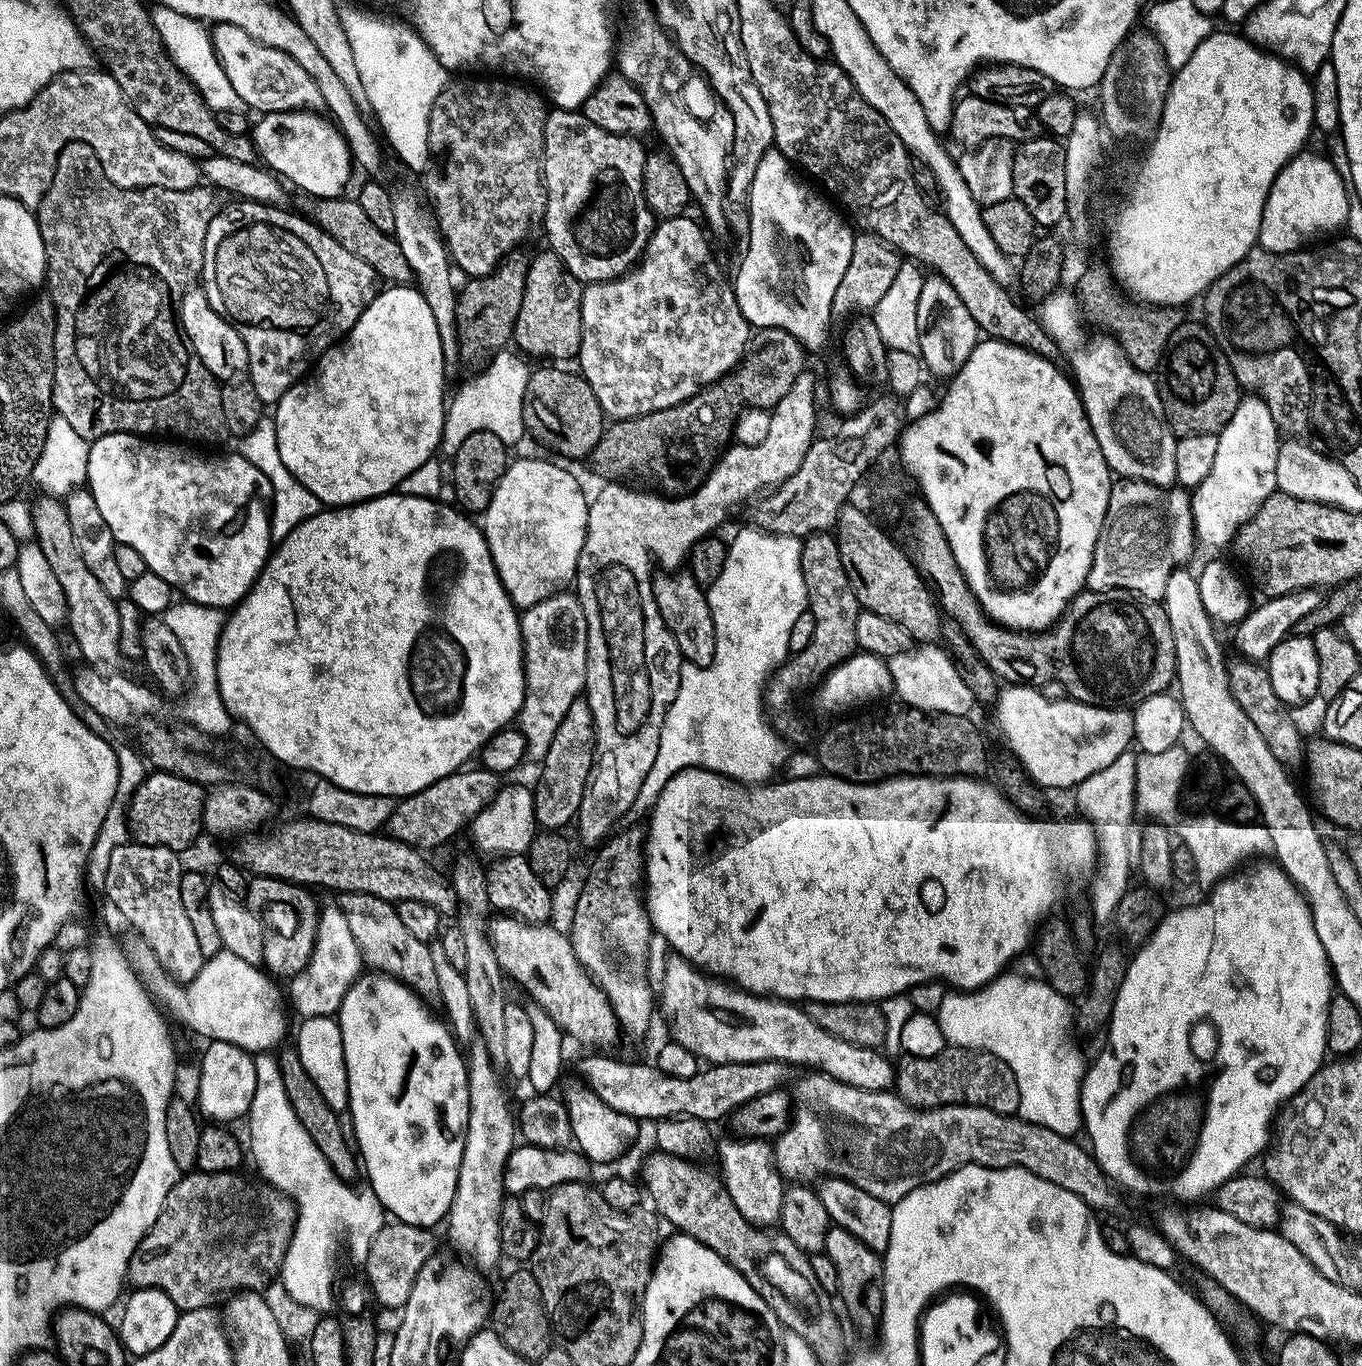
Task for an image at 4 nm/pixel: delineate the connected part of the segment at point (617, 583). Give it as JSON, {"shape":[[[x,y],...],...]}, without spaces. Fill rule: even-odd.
{"shape":[[[811,371],[802,373],[794,386],[790,386],[786,398],[782,398],[782,402],[778,402],[770,411],[770,431],[766,439],[758,446],[733,443],[725,447],[704,481],[687,494],[671,496],[656,490],[641,490],[624,482],[608,482],[596,497],[591,497],[586,538],[574,577],[574,595],[580,599],[588,627],[583,695],[594,718],[596,735],[592,772],[574,824],[580,827],[581,838],[591,846],[599,845],[609,835],[610,828],[619,816],[633,811],[638,790],[642,790],[642,782],[646,782],[646,774],[650,774],[650,766],[654,766],[654,758],[658,758],[658,742],[664,719],[680,685],[682,657],[678,642],[674,642],[666,622],[662,622],[662,614],[654,598],[652,556],[661,564],[661,569],[679,569],[689,559],[694,545],[704,537],[711,537],[717,531],[715,528],[722,527],[739,504],[746,503],[748,499],[751,501],[765,490],[786,482],[786,478],[790,478],[790,474],[802,466],[802,458],[806,458],[806,450],[810,450],[816,434],[816,380],[811,376]]]}

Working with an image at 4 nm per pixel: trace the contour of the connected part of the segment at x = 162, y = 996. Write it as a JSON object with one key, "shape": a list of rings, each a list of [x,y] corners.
{"shape":[[[133,935],[131,939],[123,941],[124,959],[136,973],[148,995],[169,1017],[172,1015],[190,1031],[205,1036],[205,1041],[230,1042],[253,1054],[271,1053],[281,1043],[279,1040],[288,1028],[284,1021],[286,1000],[282,995],[282,988],[276,985],[279,983],[267,971],[238,958],[238,954],[222,950],[207,957],[202,970],[198,970],[192,981],[184,983],[169,976],[162,962],[154,958],[154,950],[150,950],[142,937]]]}

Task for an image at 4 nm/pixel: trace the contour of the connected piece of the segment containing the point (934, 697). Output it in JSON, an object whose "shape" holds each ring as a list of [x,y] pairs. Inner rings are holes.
{"shape":[[[924,642],[916,646],[916,649],[914,648],[896,652],[893,656],[887,657],[895,695],[911,708],[917,708],[923,712],[968,716],[971,708],[974,708],[972,694],[969,687],[958,676],[955,662],[947,651],[932,642]]]}

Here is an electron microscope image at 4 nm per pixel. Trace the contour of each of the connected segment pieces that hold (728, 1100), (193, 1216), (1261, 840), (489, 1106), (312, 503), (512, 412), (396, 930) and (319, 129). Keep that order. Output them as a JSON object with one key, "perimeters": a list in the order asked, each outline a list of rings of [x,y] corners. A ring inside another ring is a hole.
{"perimeters":[[[[592,1054],[580,1060],[579,1079],[606,1105],[639,1122],[657,1122],[672,1117],[688,1117],[705,1122],[731,1117],[750,1098],[783,1089],[789,1083],[789,1065],[780,1060],[759,1060],[741,1064],[713,1064],[696,1072],[694,1078],[670,1078],[648,1064],[631,1064],[615,1060],[612,1054]],[[784,1083],[786,1083],[784,1085]]],[[[193,1170],[187,1174],[181,1175],[177,1179],[175,1186],[170,1190],[170,1194],[166,1194],[166,1202],[162,1206],[162,1210],[158,1214],[158,1218],[154,1222],[154,1226],[148,1231],[147,1236],[142,1238],[142,1242],[134,1250],[134,1254],[128,1263],[127,1283],[133,1289],[137,1288],[157,1288],[162,1290],[170,1298],[170,1302],[174,1302],[174,1306],[180,1312],[189,1312],[190,1310],[198,1310],[199,1308],[207,1308],[213,1303],[219,1292],[223,1294],[235,1294],[238,1292],[259,1292],[265,1291],[271,1280],[275,1281],[280,1274],[280,1267],[284,1261],[286,1250],[290,1246],[290,1238],[294,1234],[294,1226],[296,1225],[296,1204],[287,1194],[280,1192],[270,1183],[263,1179],[247,1180],[246,1177],[240,1176],[239,1171],[234,1172],[202,1172]]],[[[1219,815],[1212,816],[1196,816],[1193,820],[1188,820],[1180,828],[1180,836],[1178,832],[1178,840],[1183,848],[1190,850],[1190,858],[1194,858],[1194,866],[1196,867],[1197,881],[1202,885],[1215,886],[1222,880],[1229,879],[1241,867],[1243,860],[1251,861],[1253,858],[1260,858],[1265,854],[1271,853],[1272,843],[1270,842],[1270,830],[1266,830],[1263,823],[1255,824],[1235,824],[1229,820],[1221,818]]],[[[473,1043],[466,1056],[468,1065],[468,1093],[470,1114],[464,1135],[462,1166],[458,1168],[458,1182],[454,1202],[446,1217],[448,1240],[464,1256],[473,1260],[477,1269],[492,1268],[502,1260],[500,1251],[500,1211],[506,1199],[504,1167],[513,1148],[518,1144],[518,1124],[514,1112],[508,1109],[508,1096],[504,1093],[501,1073],[488,1057],[486,1046]]],[[[275,419],[260,420],[258,426],[254,426],[254,430],[250,430],[250,434],[239,437],[238,444],[240,444],[239,455],[245,456],[251,464],[258,466],[258,470],[262,470],[262,474],[266,474],[272,487],[270,523],[273,541],[284,540],[286,534],[290,534],[290,530],[294,530],[294,526],[298,526],[306,518],[322,511],[320,499],[314,494],[310,494],[310,490],[306,490],[306,486],[302,486],[302,482],[298,482],[298,478],[294,478],[294,474],[290,474],[290,470],[286,470],[286,462],[282,462],[282,454],[278,454]]],[[[501,350],[492,355],[491,360],[479,369],[477,376],[472,376],[456,392],[456,397],[449,399],[444,413],[444,433],[440,439],[439,451],[450,458],[470,438],[470,434],[489,432],[498,434],[502,442],[515,446],[520,439],[525,439],[526,429],[522,418],[522,406],[526,394],[526,382],[530,371],[523,355],[512,350]]],[[[341,892],[338,903],[350,926],[350,934],[354,934],[354,942],[358,942],[360,959],[369,969],[393,976],[421,998],[439,997],[438,979],[428,945],[418,942],[418,938],[406,930],[398,919],[393,901],[374,898],[374,894]]],[[[316,110],[266,112],[259,119],[250,135],[256,144],[257,157],[271,171],[289,185],[292,183],[294,187],[309,192],[312,198],[338,196],[345,191],[354,169],[352,151],[340,129],[327,115]]]]}

